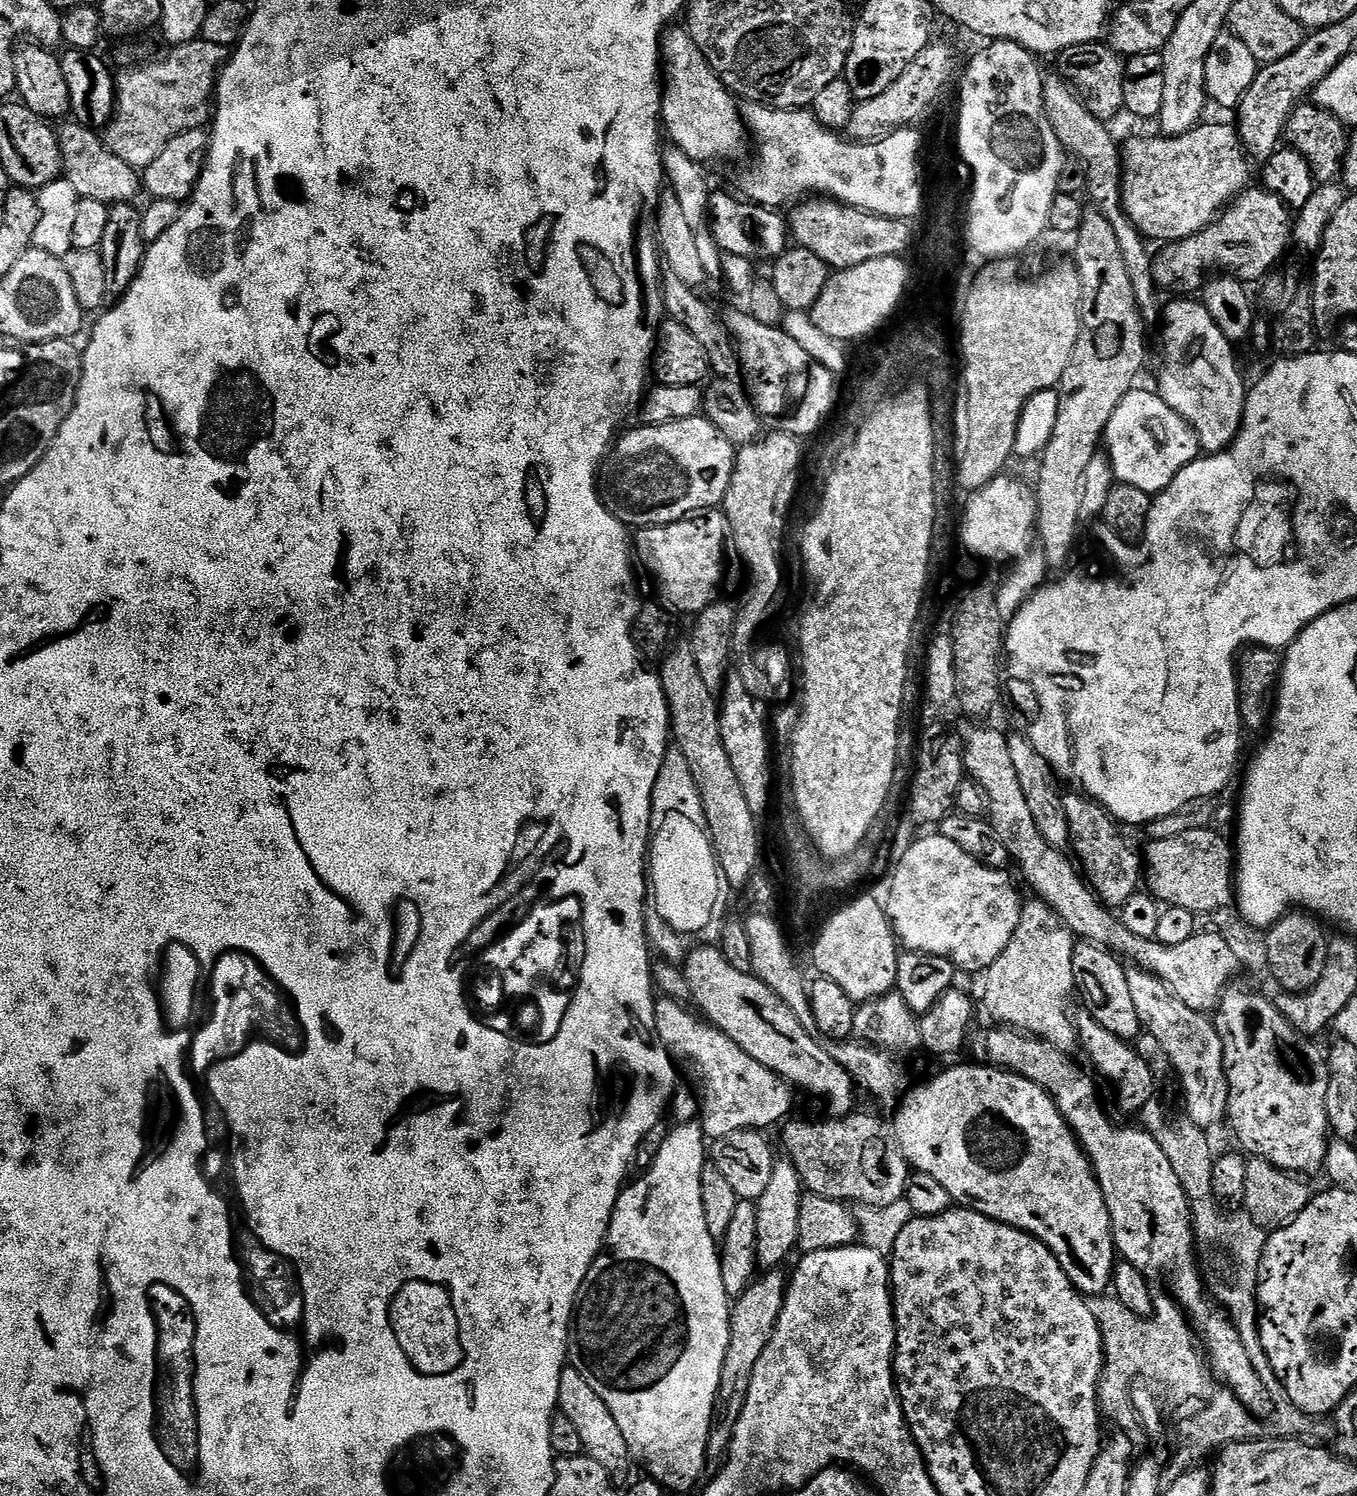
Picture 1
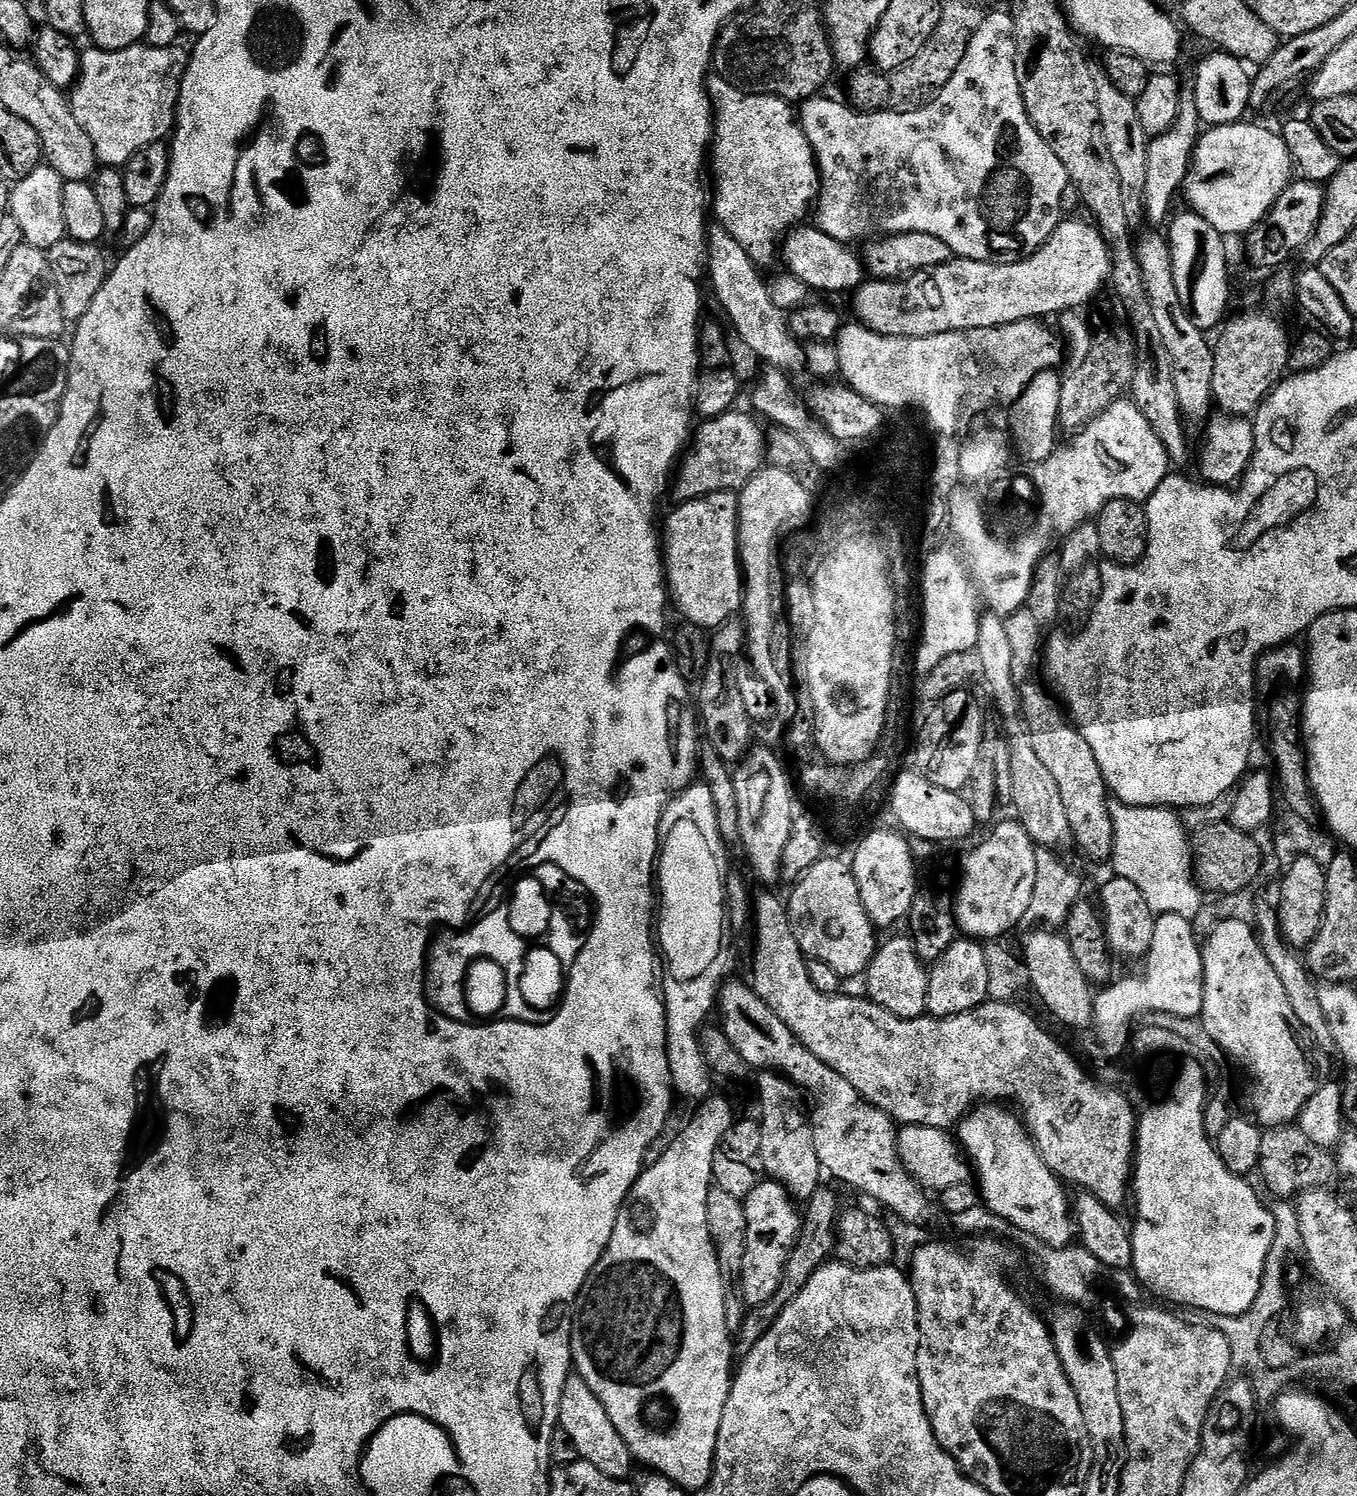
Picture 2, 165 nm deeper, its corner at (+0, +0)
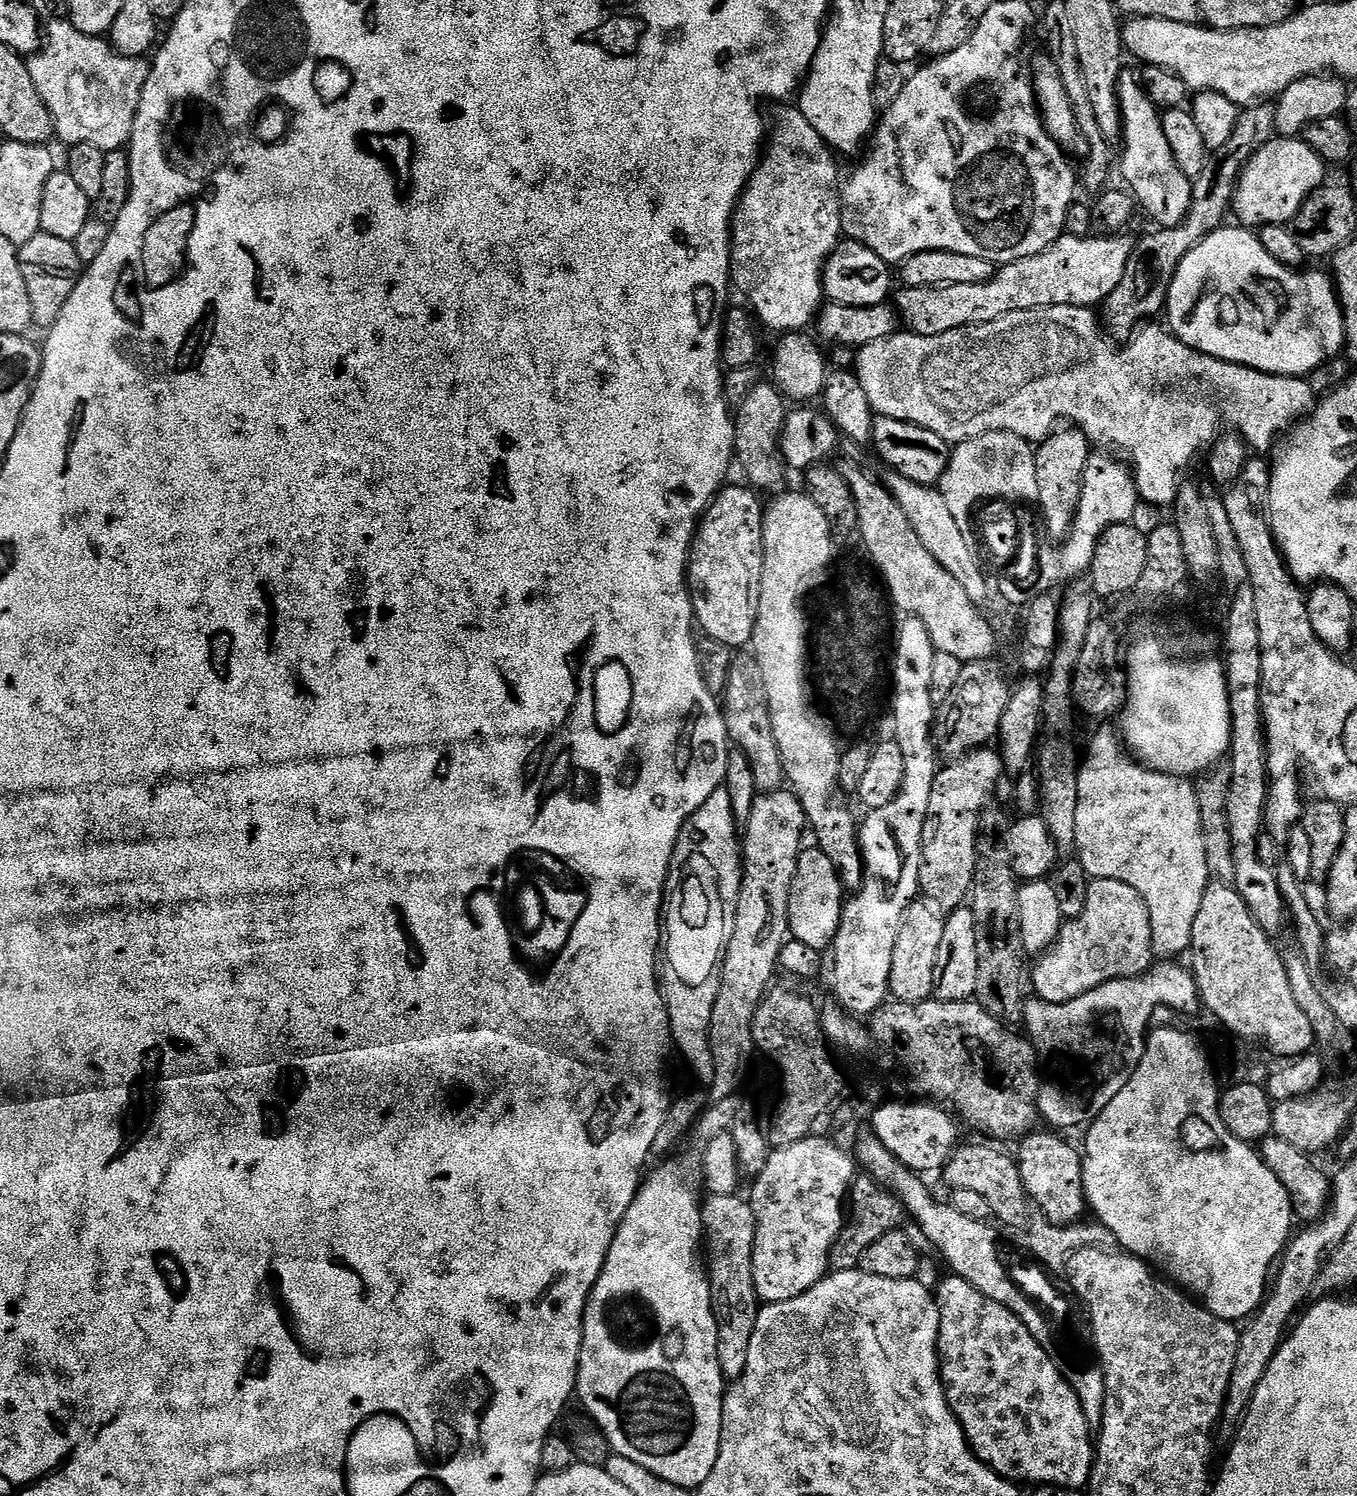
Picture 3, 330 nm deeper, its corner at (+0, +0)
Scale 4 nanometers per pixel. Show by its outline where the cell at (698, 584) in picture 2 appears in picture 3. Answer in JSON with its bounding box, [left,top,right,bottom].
[687,487,765,650]

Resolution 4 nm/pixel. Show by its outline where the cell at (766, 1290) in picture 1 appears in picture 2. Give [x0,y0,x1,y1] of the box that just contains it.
[738,1186,842,1353]

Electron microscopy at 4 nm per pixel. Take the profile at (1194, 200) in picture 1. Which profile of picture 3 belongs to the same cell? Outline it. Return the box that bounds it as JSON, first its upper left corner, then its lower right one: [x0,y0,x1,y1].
[1233,136,1326,227]

